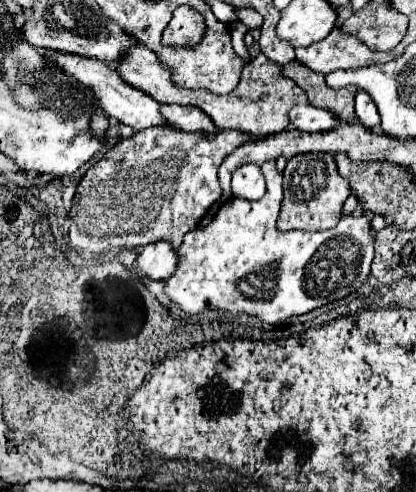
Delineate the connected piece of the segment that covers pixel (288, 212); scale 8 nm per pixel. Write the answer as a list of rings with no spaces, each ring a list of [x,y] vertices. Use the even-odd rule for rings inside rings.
[[[313,152],[313,154],[297,154],[287,162],[283,172],[283,208],[281,218],[277,222],[279,230],[327,230],[333,228],[343,216],[343,204],[351,194],[349,182],[339,174],[333,154]]]

